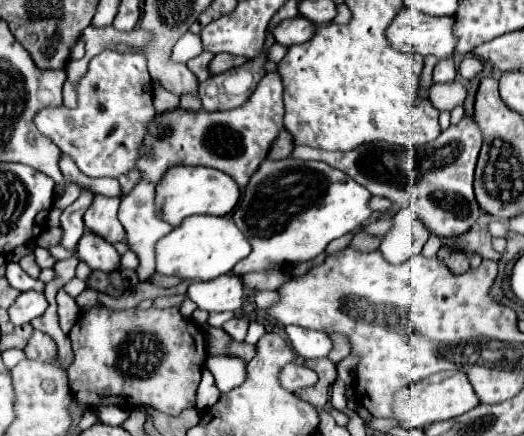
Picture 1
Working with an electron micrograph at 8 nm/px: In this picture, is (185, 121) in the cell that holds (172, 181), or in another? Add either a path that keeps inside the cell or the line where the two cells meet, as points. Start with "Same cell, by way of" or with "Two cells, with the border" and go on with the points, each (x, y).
Two cells, with the border (156, 185), (160, 183), (165, 172), (173, 166), (205, 164), (206, 167), (211, 167), (228, 174), (237, 182), (240, 191), (242, 191)

